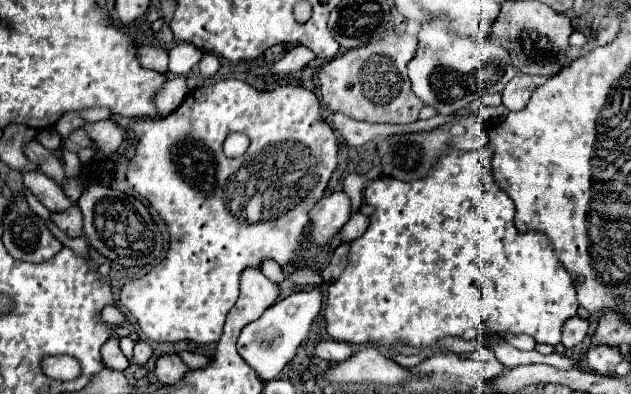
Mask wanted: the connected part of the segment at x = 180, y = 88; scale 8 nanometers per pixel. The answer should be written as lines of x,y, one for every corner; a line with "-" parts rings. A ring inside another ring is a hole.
175,76
175,78
169,78
165,82
165,86
161,86
161,90
155,94
155,106
157,106
157,112
161,116
167,116
171,114
181,102
183,98
187,96
189,88
187,88
187,82
183,76

